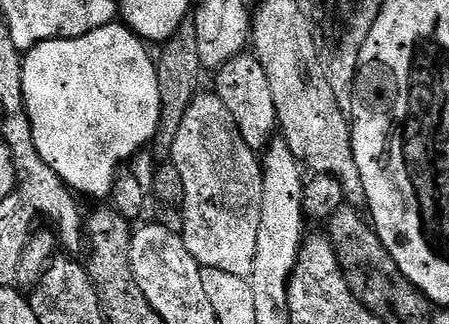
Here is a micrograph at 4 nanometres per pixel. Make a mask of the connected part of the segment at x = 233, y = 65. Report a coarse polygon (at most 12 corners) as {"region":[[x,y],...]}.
{"region":[[250,51],[215,73],[241,138],[263,150],[279,119],[265,66]]}

